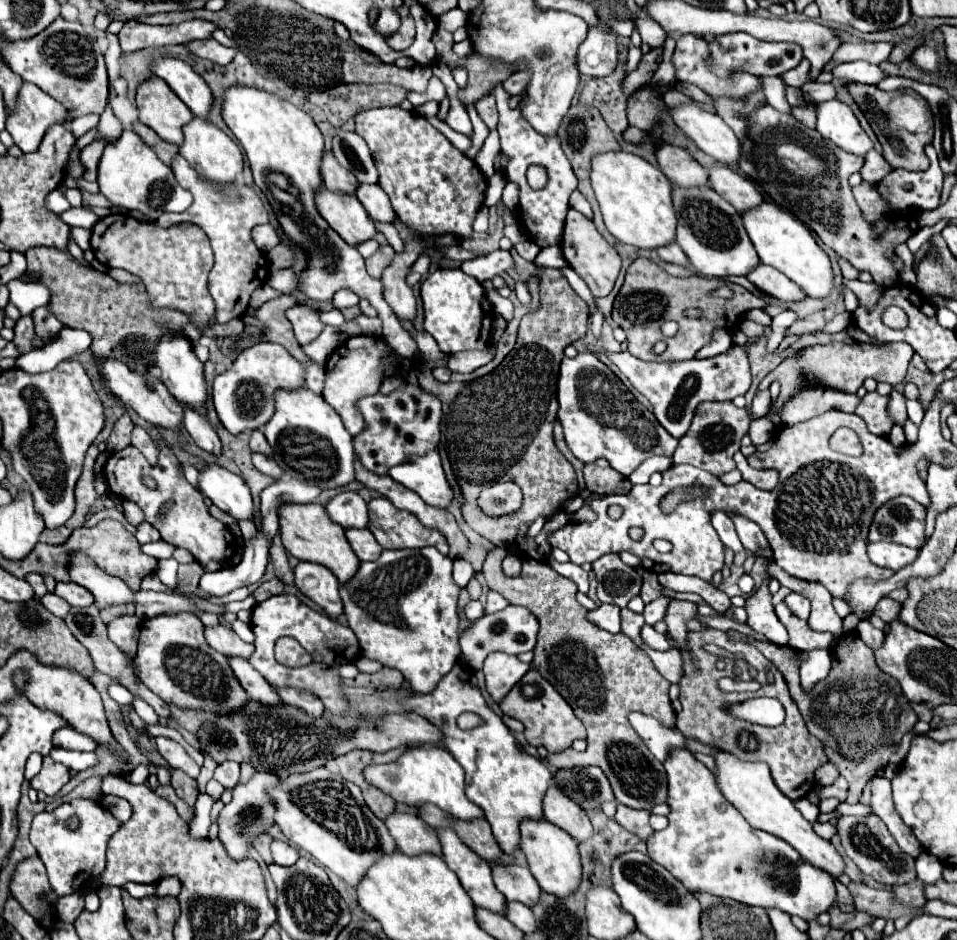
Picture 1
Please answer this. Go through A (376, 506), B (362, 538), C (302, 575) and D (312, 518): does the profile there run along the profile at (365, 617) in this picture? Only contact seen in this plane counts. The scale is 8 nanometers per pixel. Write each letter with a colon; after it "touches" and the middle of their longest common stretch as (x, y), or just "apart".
A: touches (417, 548)
B: touches (373, 560)
C: touches (341, 600)
D: touches (354, 575)

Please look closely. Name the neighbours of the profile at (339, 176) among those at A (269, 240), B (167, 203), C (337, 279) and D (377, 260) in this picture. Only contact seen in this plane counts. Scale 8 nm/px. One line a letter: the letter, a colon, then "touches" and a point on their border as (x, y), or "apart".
A: apart
B: apart
C: touches (320, 170)
D: apart

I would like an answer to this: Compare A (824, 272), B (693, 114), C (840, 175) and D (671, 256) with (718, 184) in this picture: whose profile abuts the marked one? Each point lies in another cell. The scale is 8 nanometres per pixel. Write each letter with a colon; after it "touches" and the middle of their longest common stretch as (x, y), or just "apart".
A: touches (754, 207)
B: touches (727, 165)
C: touches (752, 182)
D: apart

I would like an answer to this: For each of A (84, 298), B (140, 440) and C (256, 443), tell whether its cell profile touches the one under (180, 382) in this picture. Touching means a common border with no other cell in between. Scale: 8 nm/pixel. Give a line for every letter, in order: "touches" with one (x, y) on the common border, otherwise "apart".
A: touches (159, 342)
B: apart
C: apart

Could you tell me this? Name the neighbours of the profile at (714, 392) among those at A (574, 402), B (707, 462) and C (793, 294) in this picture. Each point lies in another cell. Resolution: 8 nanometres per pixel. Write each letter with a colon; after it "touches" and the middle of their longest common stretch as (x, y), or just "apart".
A: touches (663, 426)
B: touches (695, 410)
C: apart

